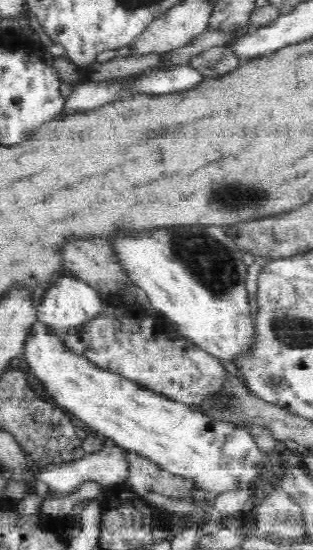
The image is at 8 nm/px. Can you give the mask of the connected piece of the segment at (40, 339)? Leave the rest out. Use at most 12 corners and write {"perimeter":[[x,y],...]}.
{"perimeter":[[71,354],[23,356],[108,442],[215,495],[269,495],[289,455],[243,425]]}

